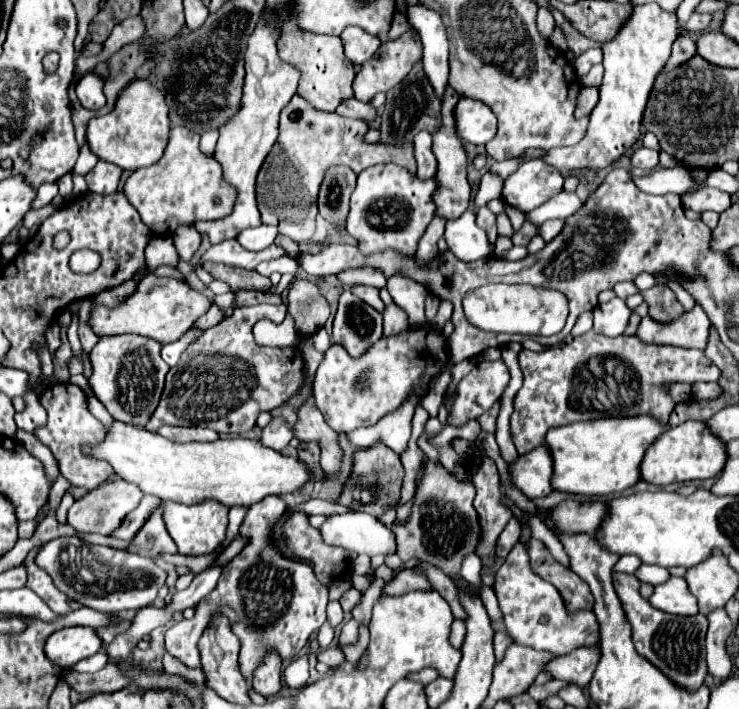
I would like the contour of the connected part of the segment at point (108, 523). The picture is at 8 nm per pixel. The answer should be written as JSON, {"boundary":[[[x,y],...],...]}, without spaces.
{"boundary":[[[115,478],[113,482],[107,482],[107,484],[91,490],[91,492],[87,492],[83,498],[75,500],[75,504],[69,508],[67,522],[79,532],[97,532],[97,534],[109,536],[121,524],[121,520],[133,508],[137,508],[141,498],[143,498],[143,494],[135,484],[129,484],[129,482],[121,480],[121,478]]]}

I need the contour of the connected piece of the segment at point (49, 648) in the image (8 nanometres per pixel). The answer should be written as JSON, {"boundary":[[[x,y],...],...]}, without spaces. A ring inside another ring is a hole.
{"boundary":[[[69,626],[53,632],[45,642],[45,654],[53,664],[67,670],[83,658],[99,652],[101,640],[93,628],[87,626]]]}

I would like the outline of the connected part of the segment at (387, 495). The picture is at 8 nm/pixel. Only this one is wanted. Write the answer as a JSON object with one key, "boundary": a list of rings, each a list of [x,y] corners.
{"boundary":[[[375,442],[373,446],[365,450],[355,450],[351,478],[345,482],[343,492],[339,494],[335,504],[359,508],[373,516],[381,516],[387,508],[395,506],[401,500],[403,478],[405,478],[405,468],[401,464],[401,458],[391,448],[387,448],[383,442]]]}

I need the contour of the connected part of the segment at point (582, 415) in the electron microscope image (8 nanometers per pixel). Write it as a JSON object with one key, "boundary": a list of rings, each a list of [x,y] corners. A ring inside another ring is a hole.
{"boundary":[[[589,330],[587,334],[583,336],[577,336],[573,338],[567,346],[555,346],[555,348],[549,348],[545,352],[529,352],[529,350],[521,350],[519,352],[519,366],[523,370],[523,386],[521,390],[517,392],[515,396],[515,412],[511,416],[511,436],[513,436],[513,442],[517,446],[517,452],[519,454],[525,454],[537,446],[543,444],[543,438],[545,438],[545,432],[553,426],[561,426],[561,424],[571,424],[571,422],[579,422],[579,420],[597,420],[597,418],[617,418],[617,416],[641,416],[641,414],[649,414],[651,410],[651,416],[661,420],[661,424],[667,424],[669,422],[669,414],[673,412],[675,408],[675,400],[669,396],[669,386],[675,384],[675,382],[717,382],[721,376],[719,376],[719,368],[715,364],[711,364],[705,354],[701,350],[695,350],[695,348],[677,348],[677,346],[649,346],[649,344],[641,344],[635,336],[617,336],[617,338],[609,338],[609,336],[603,336],[603,334],[597,334],[593,330]]]}

